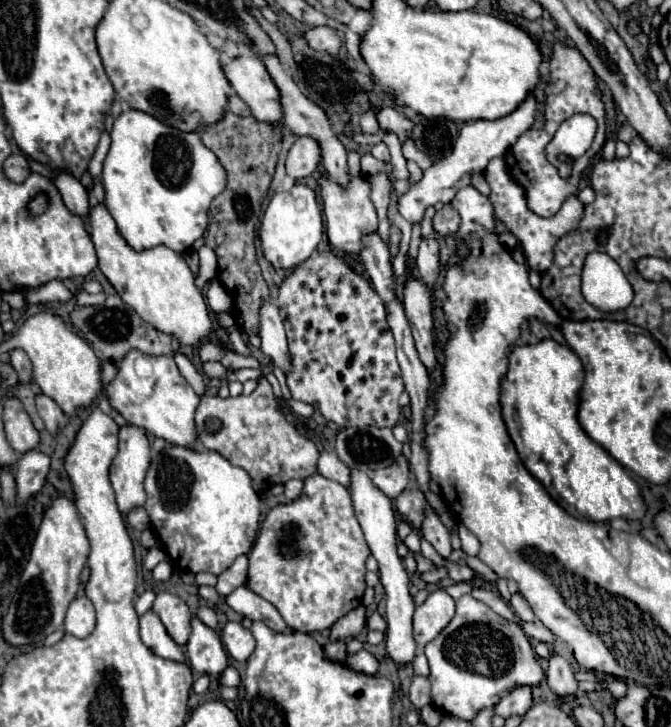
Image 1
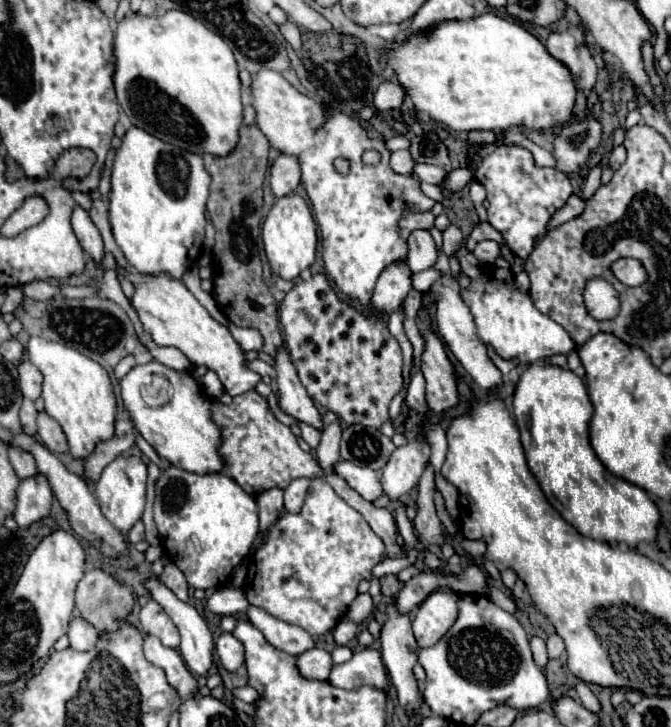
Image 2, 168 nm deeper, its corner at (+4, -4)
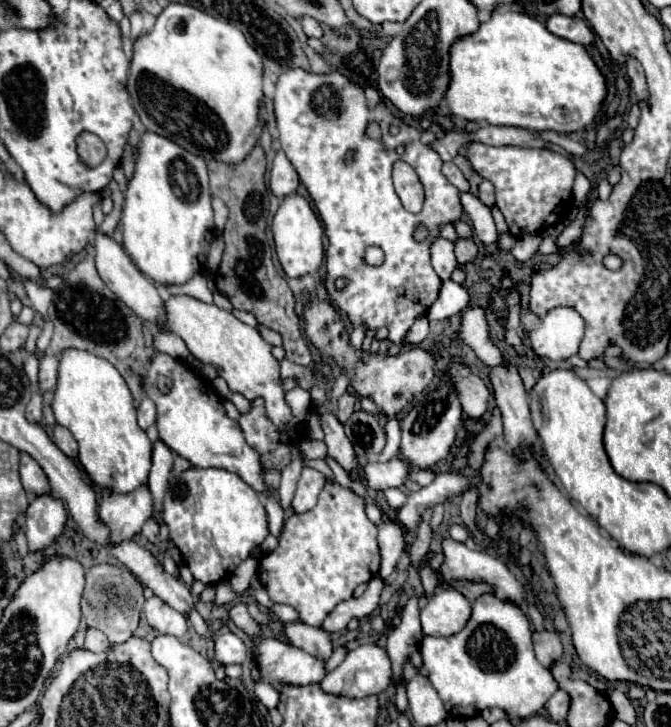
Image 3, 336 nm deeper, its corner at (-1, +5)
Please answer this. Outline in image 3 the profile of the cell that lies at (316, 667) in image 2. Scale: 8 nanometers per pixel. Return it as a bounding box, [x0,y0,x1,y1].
[255,639,327,687]

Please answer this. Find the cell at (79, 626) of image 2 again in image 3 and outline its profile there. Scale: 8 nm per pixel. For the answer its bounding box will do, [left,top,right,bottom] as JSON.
[85,627,109,653]

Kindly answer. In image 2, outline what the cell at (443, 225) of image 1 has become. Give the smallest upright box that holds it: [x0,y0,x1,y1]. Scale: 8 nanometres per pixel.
[442,224,464,256]

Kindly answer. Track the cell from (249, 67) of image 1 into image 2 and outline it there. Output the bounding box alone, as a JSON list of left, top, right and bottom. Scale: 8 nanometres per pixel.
[252,68,434,306]

